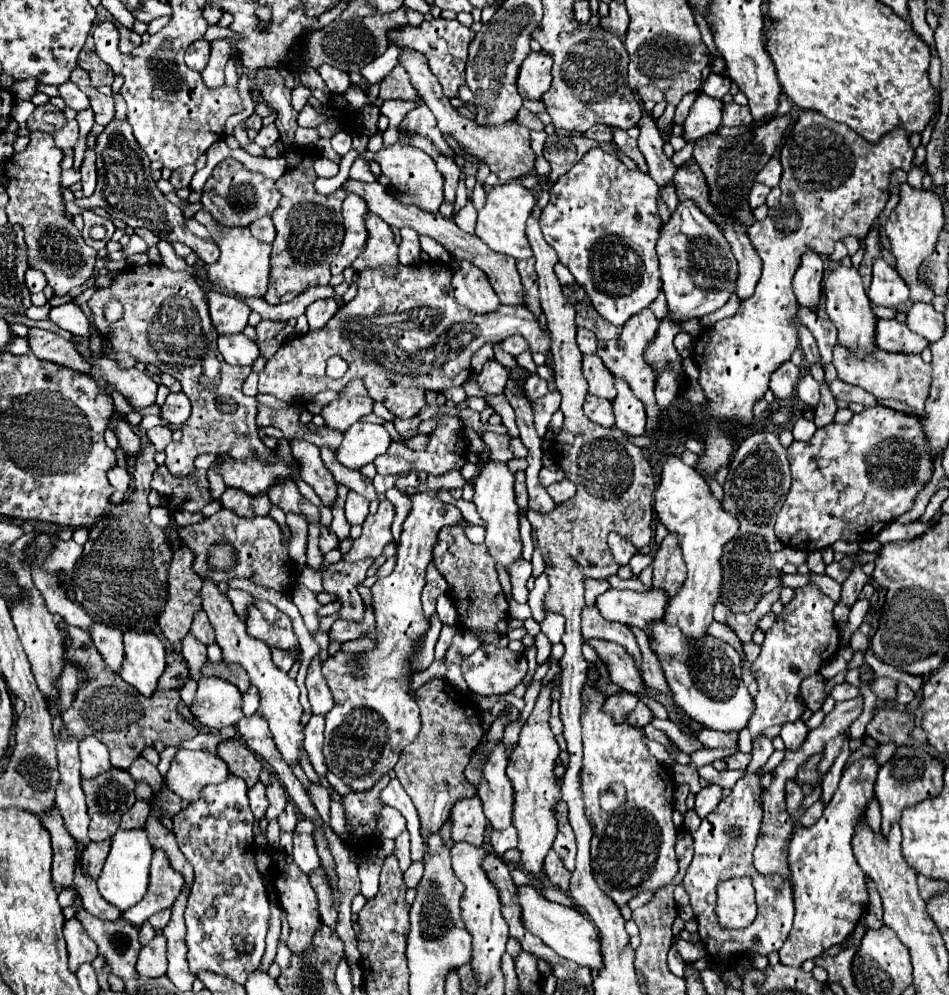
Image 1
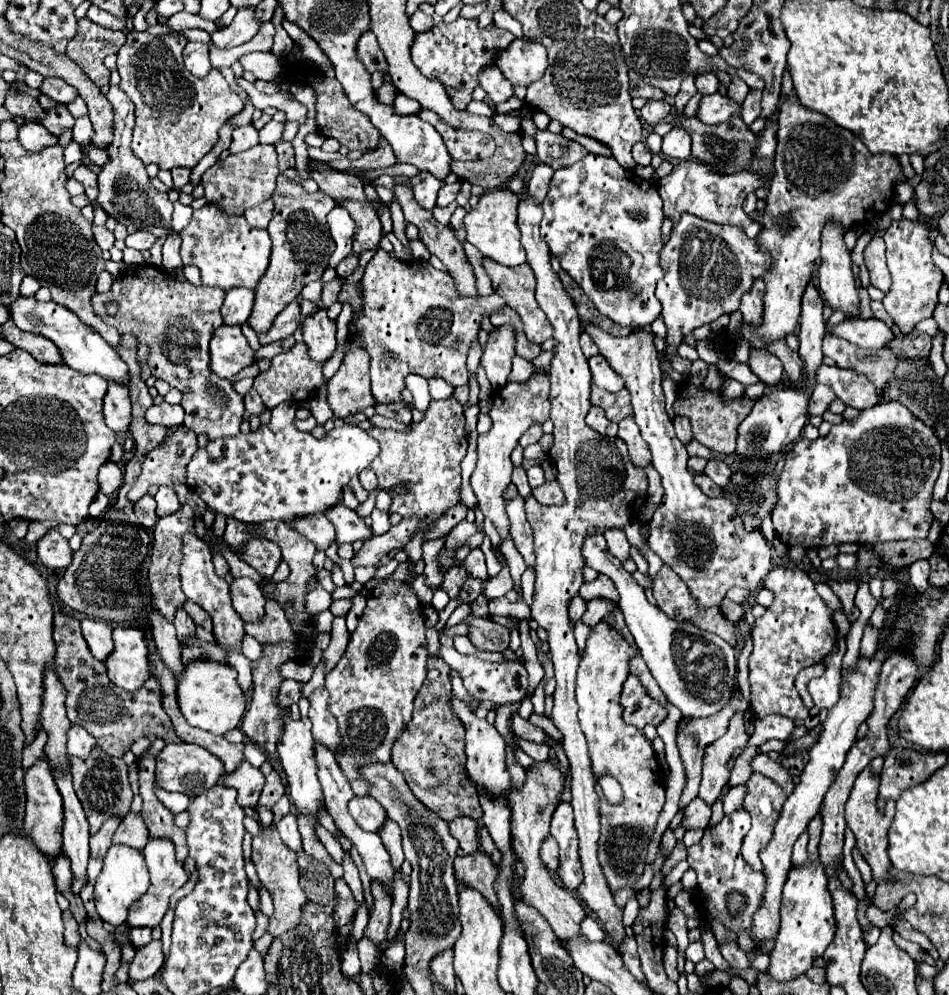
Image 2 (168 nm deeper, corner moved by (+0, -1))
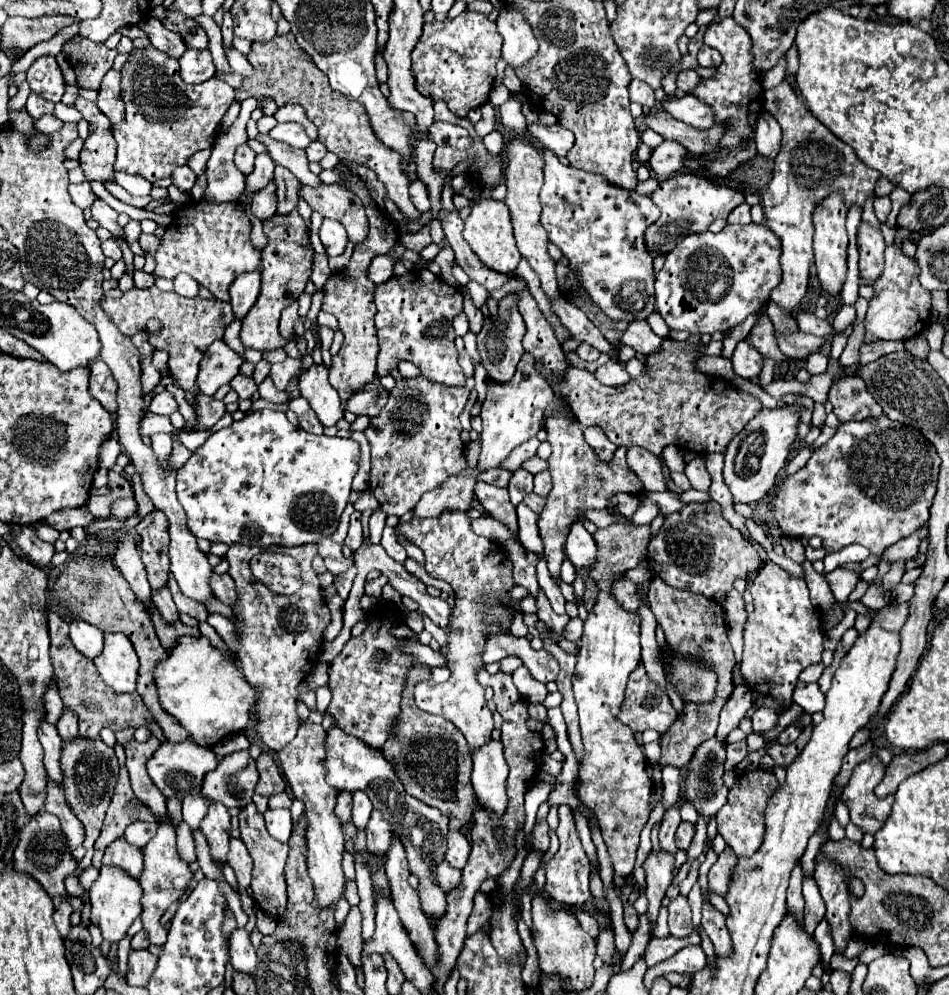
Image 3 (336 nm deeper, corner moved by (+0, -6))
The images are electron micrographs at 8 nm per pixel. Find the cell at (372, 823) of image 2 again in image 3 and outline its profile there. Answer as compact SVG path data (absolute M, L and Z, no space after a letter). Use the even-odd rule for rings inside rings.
M360 790L352 792L352 822L356 822L356 828L366 828L370 812L372 812L370 798L366 794L360 794Z

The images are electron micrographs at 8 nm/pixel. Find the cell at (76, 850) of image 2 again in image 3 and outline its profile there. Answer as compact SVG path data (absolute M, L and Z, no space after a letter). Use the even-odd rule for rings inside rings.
M46 714L40 720L40 730L38 730L40 744L44 748L44 768L52 780L58 780L62 784L62 770L60 770L60 750L62 750L62 738L54 724L46 722Z

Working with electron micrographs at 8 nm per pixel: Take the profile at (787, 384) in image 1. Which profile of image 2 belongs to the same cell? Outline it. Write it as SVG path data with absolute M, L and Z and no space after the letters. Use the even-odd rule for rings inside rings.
M750 351L748 365L760 377L760 381L764 381L770 387L774 387L774 385L778 385L782 381L784 367L782 367L780 359L776 355L770 355L768 351L766 353L754 353L754 351Z

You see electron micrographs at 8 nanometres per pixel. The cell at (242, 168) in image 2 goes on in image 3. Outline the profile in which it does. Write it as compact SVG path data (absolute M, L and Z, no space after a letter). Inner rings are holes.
M256 154L256 168L252 174L246 176L246 190L240 198L240 202L244 200L244 196L254 196L260 188L264 188L272 178L274 178L274 162L268 154Z

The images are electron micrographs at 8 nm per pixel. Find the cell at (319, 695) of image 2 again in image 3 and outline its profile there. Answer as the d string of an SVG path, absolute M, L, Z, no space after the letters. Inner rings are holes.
M332 728L326 732L326 770L328 770L328 776L326 776L328 784L348 792L364 790L370 802L374 804L374 808L380 810L384 818L388 818L394 834L398 834L398 838L404 842L404 848L408 852L410 872L420 880L418 896L422 900L422 912L428 918L432 918L432 924L436 924L446 910L446 892L432 882L432 866L444 860L444 854L446 854L448 816L408 796L398 776L394 774L392 764L382 756L382 752L368 746L366 742L360 742L358 738L352 738L340 728Z

